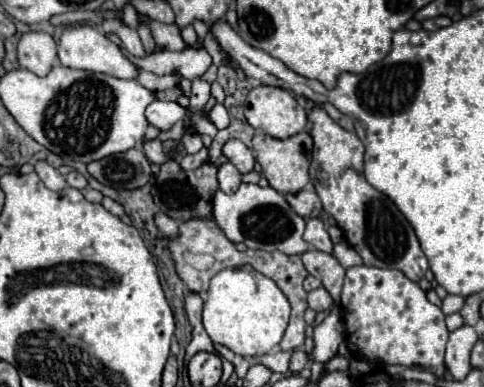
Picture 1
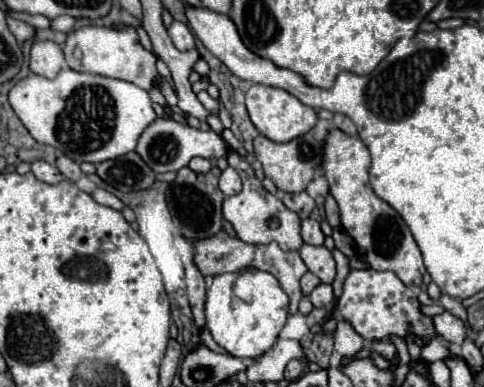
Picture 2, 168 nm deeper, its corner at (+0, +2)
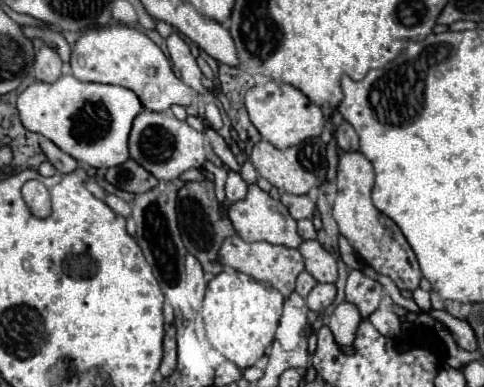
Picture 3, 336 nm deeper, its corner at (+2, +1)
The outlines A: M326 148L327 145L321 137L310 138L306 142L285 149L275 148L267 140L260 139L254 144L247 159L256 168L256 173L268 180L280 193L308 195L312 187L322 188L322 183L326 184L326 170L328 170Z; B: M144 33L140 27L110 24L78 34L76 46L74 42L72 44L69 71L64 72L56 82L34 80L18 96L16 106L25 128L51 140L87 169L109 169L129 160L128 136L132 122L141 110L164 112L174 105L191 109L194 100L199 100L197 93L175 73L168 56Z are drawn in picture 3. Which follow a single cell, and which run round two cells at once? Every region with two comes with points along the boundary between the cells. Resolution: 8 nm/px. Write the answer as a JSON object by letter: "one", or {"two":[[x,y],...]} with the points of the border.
{"A":"one","B":{"two":[[68,71],[82,81],[110,83],[126,87],[137,97],[143,108]]}}

